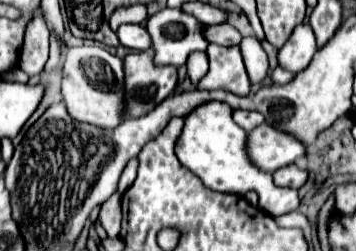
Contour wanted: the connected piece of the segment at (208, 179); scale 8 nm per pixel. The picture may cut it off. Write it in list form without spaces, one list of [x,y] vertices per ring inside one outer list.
[[[207,101],[195,107],[191,113],[185,115],[185,125],[181,129],[181,135],[175,143],[175,153],[181,165],[185,165],[189,171],[197,173],[199,179],[205,183],[205,187],[219,191],[219,193],[233,193],[233,195],[245,195],[247,191],[257,191],[259,195],[259,207],[275,217],[283,213],[291,213],[299,207],[299,197],[295,189],[289,187],[277,187],[273,183],[271,173],[259,171],[247,157],[245,151],[245,139],[247,131],[243,131],[231,117],[233,109],[227,107],[221,101]]]

